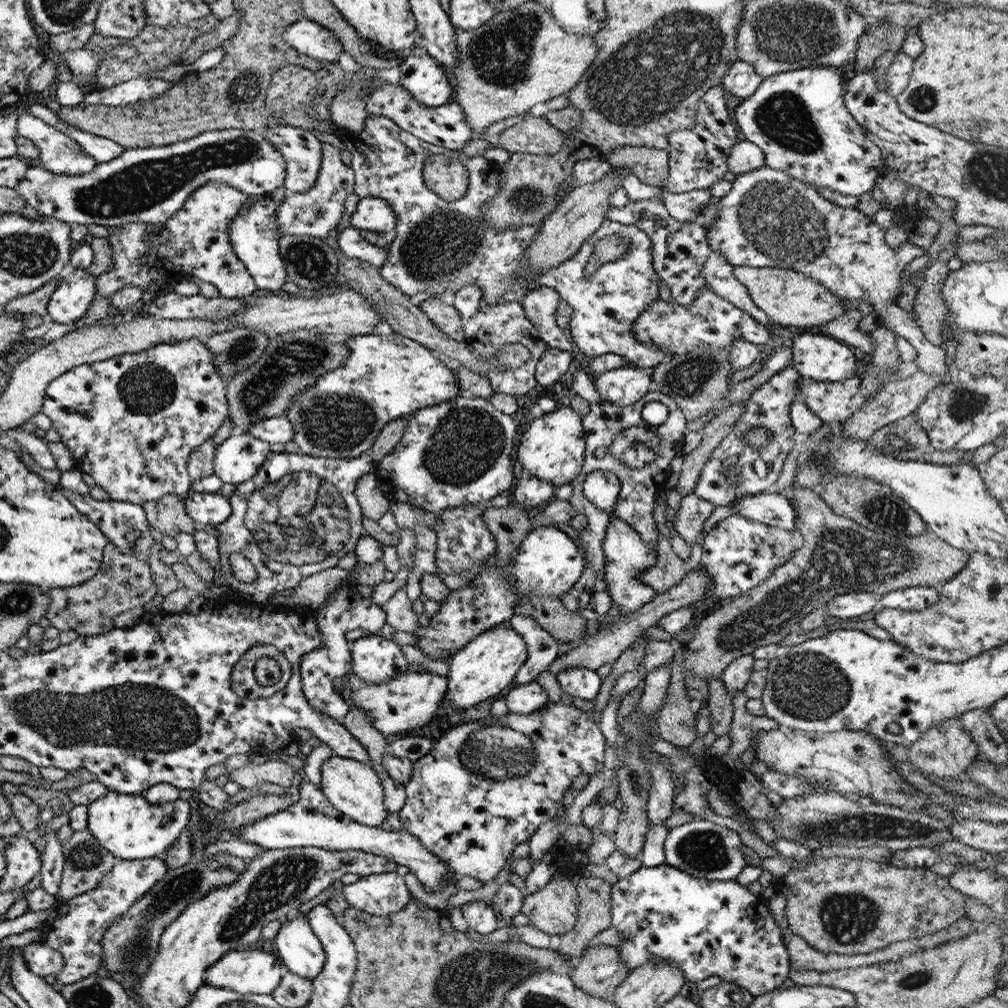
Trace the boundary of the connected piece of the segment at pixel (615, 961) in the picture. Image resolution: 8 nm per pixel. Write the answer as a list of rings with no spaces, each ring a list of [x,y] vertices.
[[[590,944],[578,958],[571,979],[581,991],[610,1001],[629,973],[616,947]]]

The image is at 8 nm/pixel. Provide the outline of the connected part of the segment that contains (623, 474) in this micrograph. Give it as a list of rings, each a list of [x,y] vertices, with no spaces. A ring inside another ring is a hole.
[[[576,361],[576,365],[577,371],[573,374],[573,389],[576,394],[580,394],[584,400],[590,402],[590,410],[586,416],[583,416],[586,452],[582,470],[571,482],[574,491],[569,500],[578,514],[586,516],[587,527],[584,530],[577,530],[581,545],[585,548],[586,564],[592,565],[599,576],[604,576],[603,540],[607,526],[614,514],[624,523],[630,525],[641,539],[649,542],[657,554],[656,543],[660,533],[656,529],[656,521],[652,518],[657,497],[656,492],[664,489],[665,481],[673,473],[670,463],[681,454],[684,436],[688,432],[687,420],[674,400],[660,391],[648,391],[633,405],[620,406],[607,402],[596,390],[595,380],[597,377],[593,376],[586,368],[584,369],[586,365],[588,367],[587,361],[582,362],[581,365]],[[596,450],[604,452],[604,458],[594,456]],[[594,471],[614,472],[620,479],[619,497],[611,513],[596,508],[584,508],[584,502],[588,502],[588,498],[583,491],[583,482],[588,474]]]

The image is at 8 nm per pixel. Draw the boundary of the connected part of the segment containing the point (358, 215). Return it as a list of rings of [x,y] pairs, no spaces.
[[[375,197],[362,198],[351,217],[351,227],[361,233],[370,231],[385,234],[392,232],[397,224],[392,207],[386,201]]]

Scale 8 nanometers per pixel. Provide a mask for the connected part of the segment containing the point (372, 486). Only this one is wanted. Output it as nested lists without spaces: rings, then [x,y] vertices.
[[[374,473],[364,474],[358,479],[355,488],[363,516],[378,522],[389,511],[390,501],[385,497],[383,490],[378,486]]]

